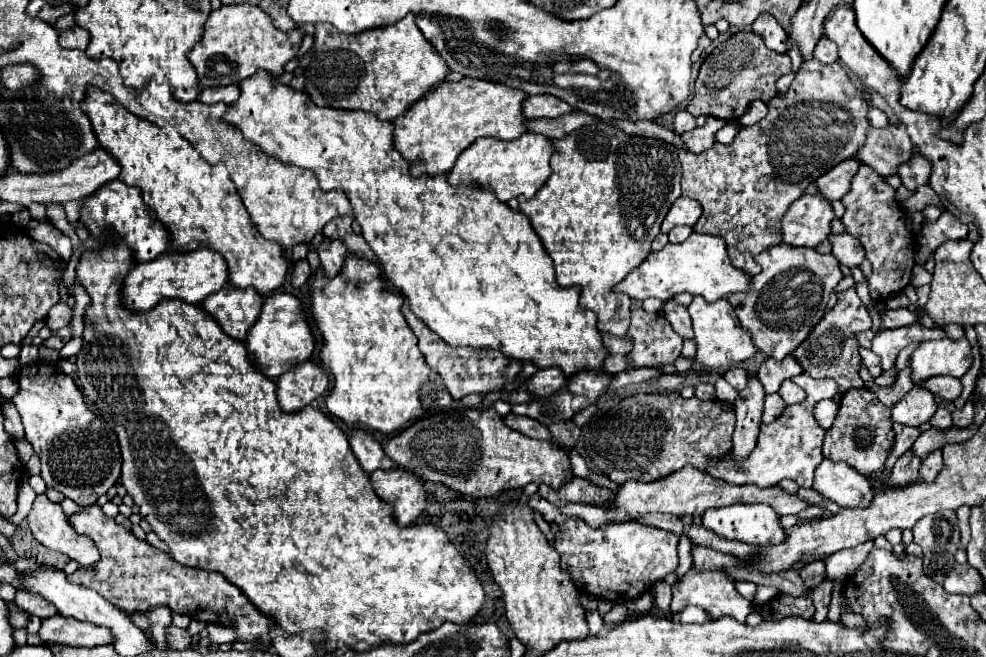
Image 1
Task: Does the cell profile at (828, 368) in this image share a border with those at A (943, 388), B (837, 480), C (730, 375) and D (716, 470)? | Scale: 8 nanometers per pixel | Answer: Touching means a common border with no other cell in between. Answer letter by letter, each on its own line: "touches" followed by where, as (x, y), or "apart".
A: apart
B: apart
C: apart
D: touches (823, 377)

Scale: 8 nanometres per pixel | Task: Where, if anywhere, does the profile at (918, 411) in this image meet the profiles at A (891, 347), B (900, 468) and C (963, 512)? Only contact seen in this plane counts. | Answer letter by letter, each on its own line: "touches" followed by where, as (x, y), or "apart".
A: apart
B: apart
C: apart

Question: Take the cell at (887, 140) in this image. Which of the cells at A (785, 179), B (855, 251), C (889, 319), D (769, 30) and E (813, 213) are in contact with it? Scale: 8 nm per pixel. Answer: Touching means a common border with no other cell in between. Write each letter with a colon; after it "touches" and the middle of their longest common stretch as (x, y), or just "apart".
A: touches (863, 142)
B: apart
C: apart
D: apart
E: apart

